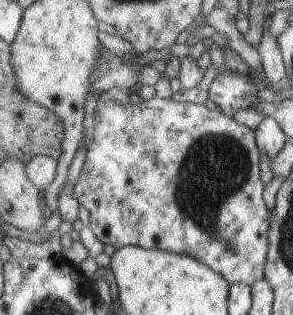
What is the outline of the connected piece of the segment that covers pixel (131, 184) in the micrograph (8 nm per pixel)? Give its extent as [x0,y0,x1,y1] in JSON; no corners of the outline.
[76,97,272,286]

